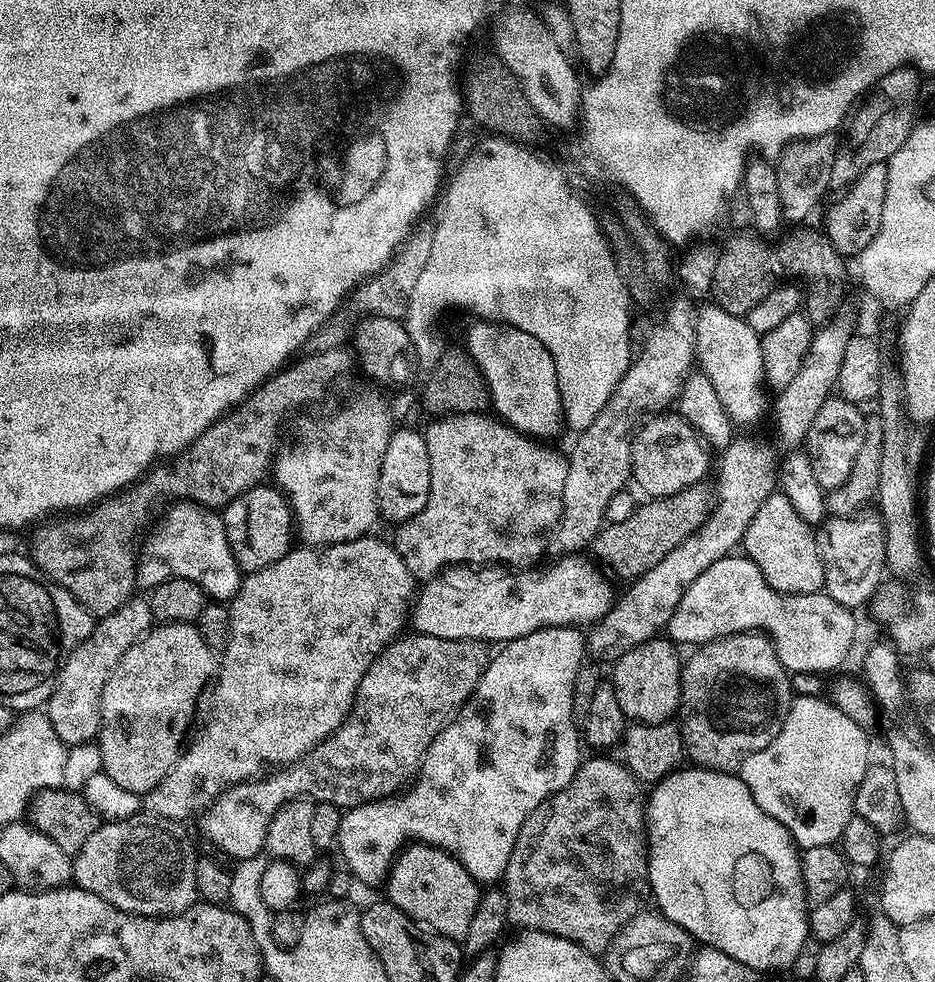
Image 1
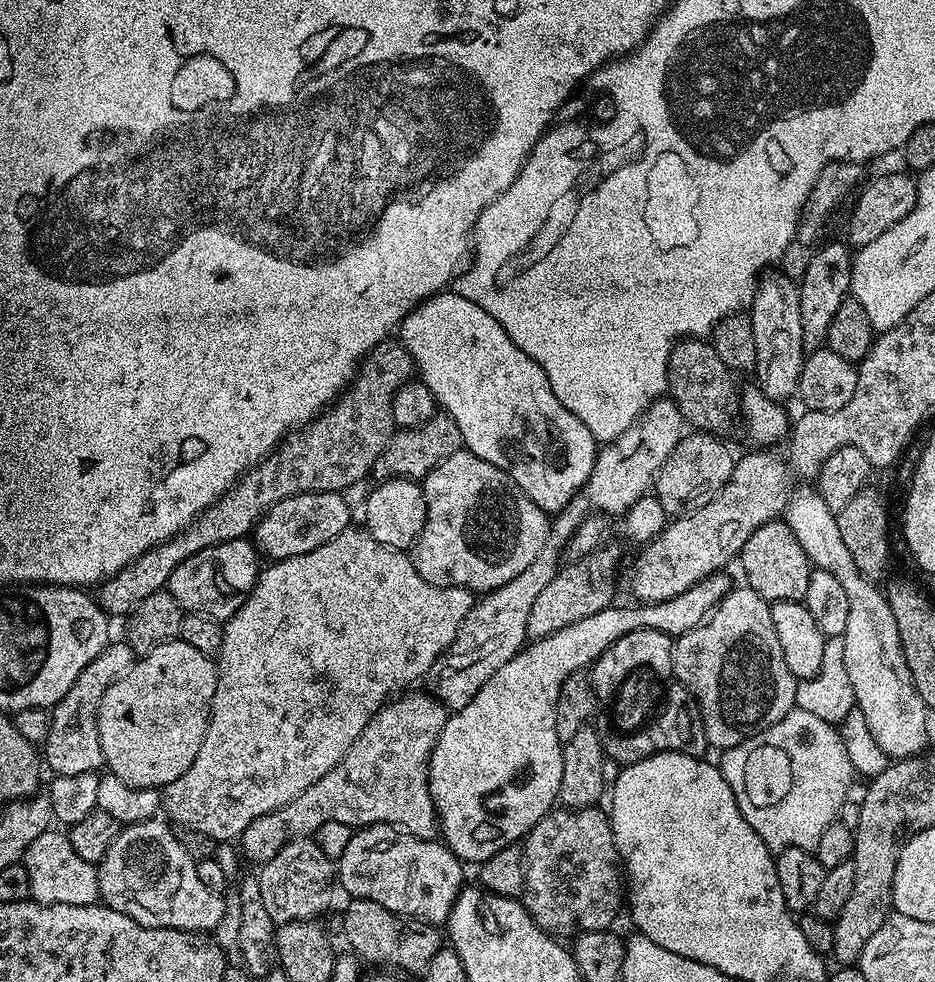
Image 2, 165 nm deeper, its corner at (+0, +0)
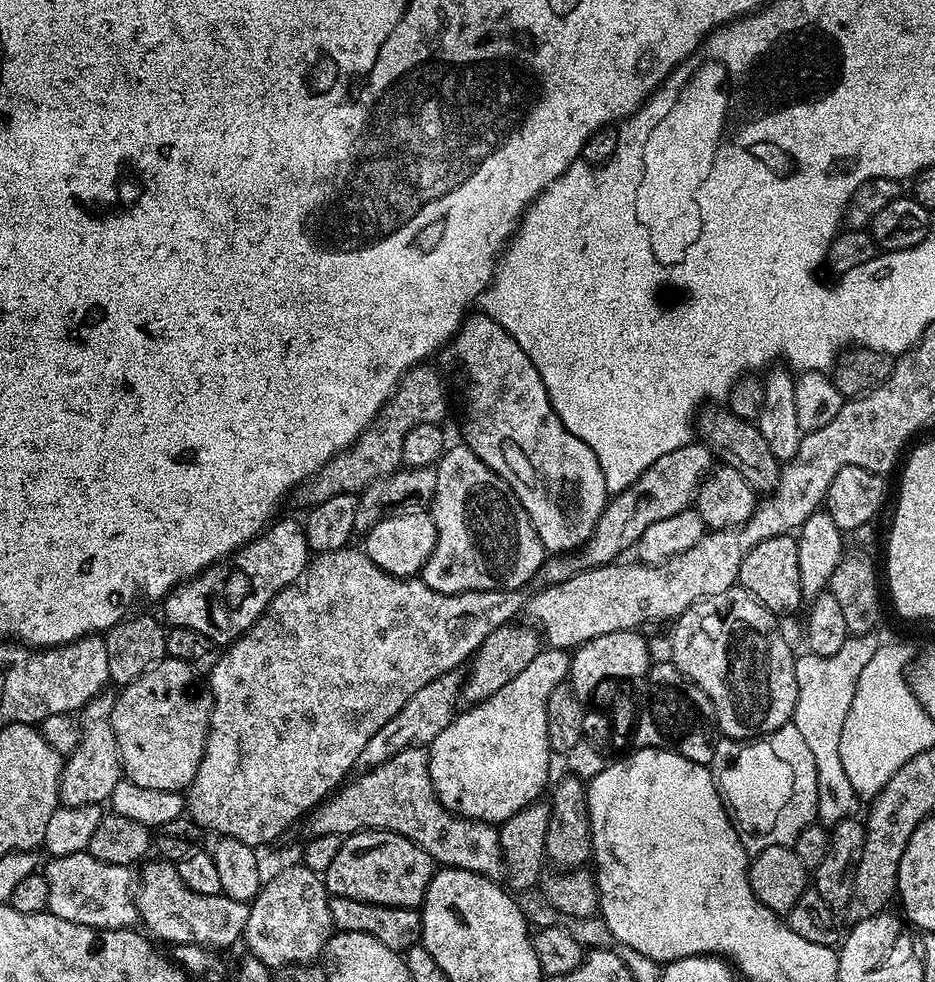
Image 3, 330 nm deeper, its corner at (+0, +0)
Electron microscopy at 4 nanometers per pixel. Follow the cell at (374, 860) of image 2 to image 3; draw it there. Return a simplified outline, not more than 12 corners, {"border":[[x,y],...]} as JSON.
{"border":[[396,832],[343,837],[323,872],[332,896],[419,909],[426,850]]}

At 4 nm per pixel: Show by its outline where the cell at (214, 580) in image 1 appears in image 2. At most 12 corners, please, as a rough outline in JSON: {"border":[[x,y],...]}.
{"border":[[255,543],[186,558],[166,588],[185,613],[226,622],[262,571]]}

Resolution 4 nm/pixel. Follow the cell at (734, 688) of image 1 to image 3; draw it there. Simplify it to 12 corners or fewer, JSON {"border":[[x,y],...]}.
{"border":[[745,588],[674,621],[671,663],[730,740],[775,732],[796,656]]}

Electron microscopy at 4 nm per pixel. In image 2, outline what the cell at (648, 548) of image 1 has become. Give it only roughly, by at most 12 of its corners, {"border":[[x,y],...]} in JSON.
{"border":[[612,552],[565,563],[530,606],[541,640],[613,607]]}

